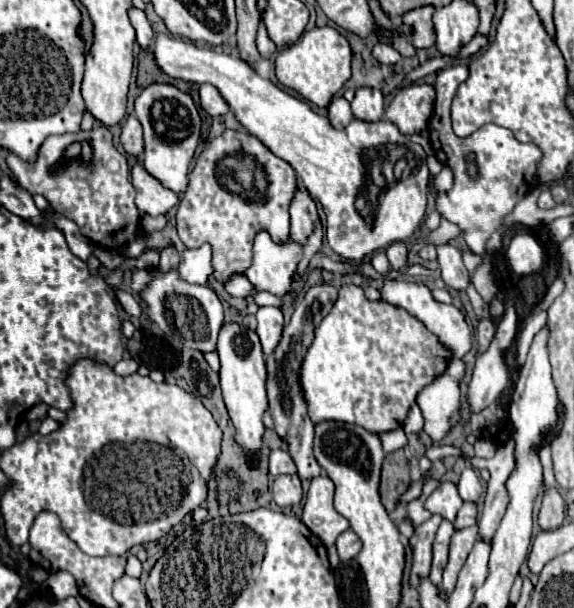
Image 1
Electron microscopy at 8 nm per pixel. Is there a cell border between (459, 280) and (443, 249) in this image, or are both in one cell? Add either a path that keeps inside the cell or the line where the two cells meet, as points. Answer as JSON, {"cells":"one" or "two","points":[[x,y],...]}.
{"cells":"one","points":[[457,281]]}

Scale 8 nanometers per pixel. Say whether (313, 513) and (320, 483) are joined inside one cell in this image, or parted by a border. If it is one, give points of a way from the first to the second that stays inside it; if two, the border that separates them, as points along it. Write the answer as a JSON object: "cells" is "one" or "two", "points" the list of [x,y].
{"cells":"one","points":[[314,495]]}

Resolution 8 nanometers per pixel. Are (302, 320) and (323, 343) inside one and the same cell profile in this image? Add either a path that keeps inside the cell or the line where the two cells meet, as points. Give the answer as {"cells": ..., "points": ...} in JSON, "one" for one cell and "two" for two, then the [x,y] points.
{"cells":"two","points":[[301,376],[302,364],[308,353],[308,348],[312,346],[314,341],[316,328],[330,313],[337,299]]}

